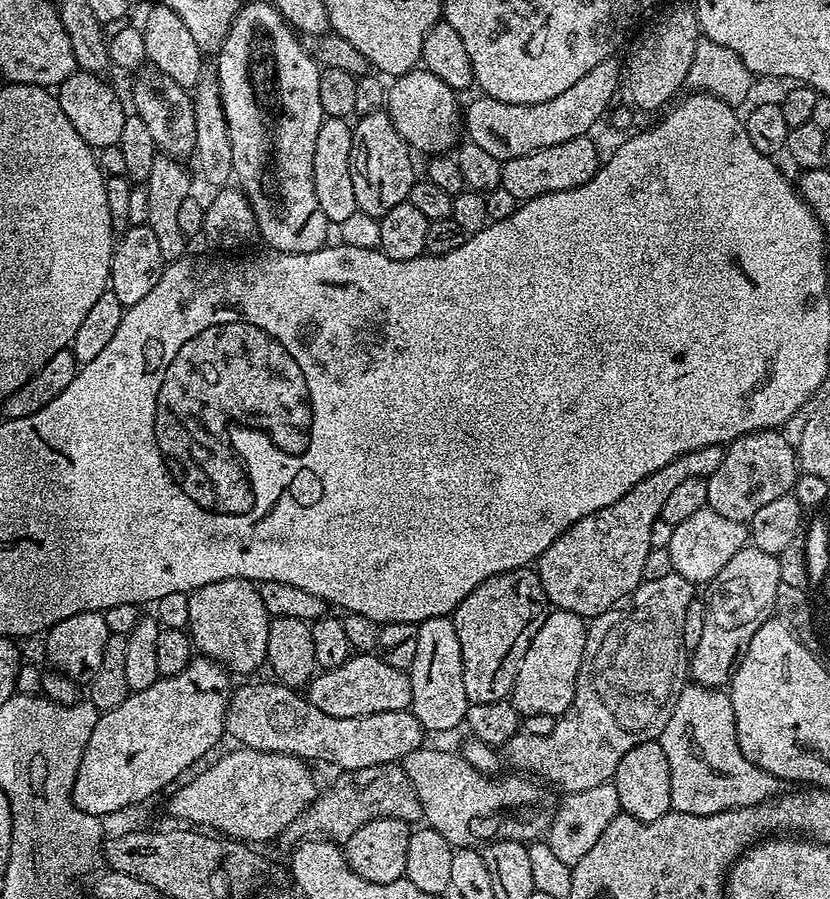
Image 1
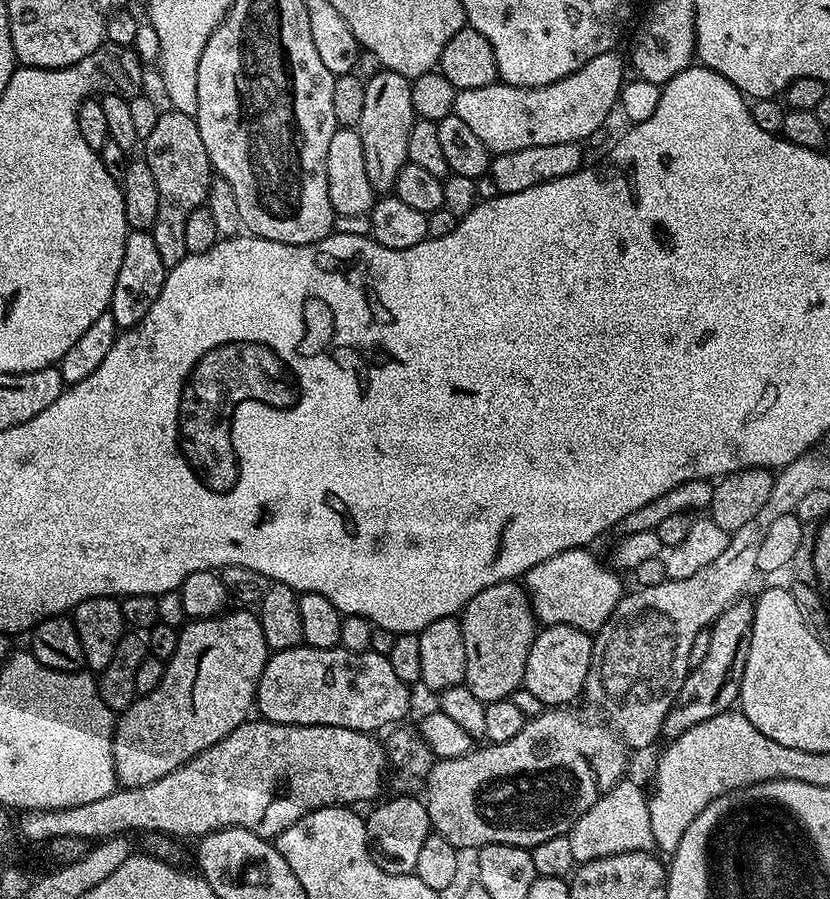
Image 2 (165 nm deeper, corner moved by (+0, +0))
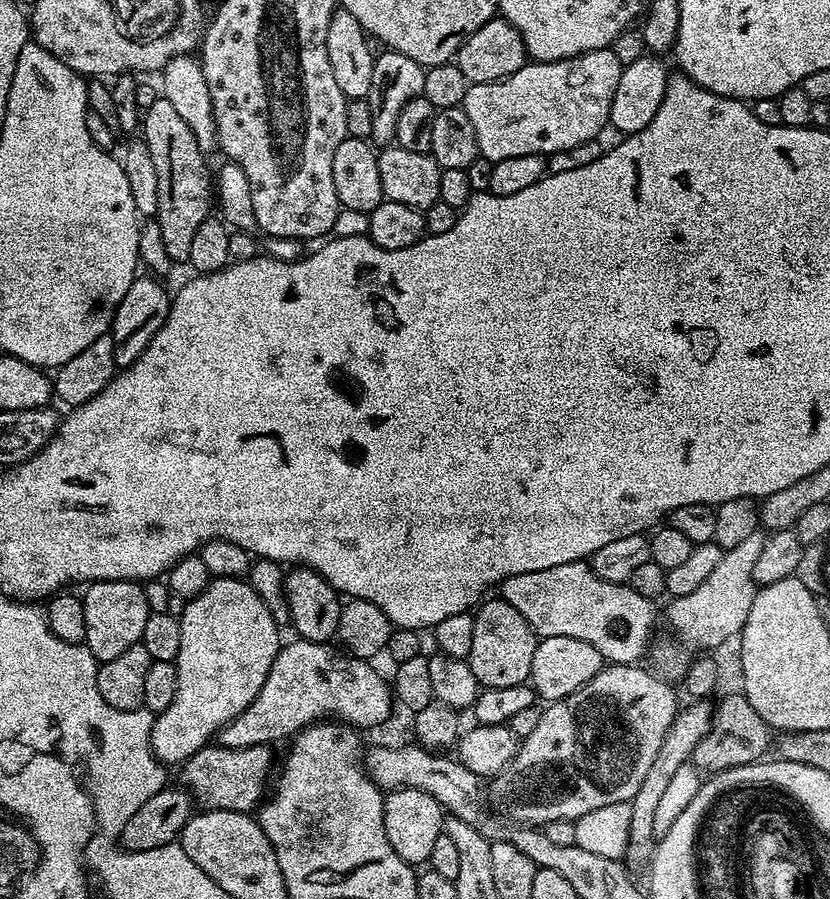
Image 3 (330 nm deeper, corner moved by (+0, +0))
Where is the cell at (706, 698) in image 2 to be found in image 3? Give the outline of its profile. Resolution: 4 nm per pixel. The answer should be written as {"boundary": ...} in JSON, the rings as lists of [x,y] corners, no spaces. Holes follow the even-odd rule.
{"boundary":[[[696,698],[679,709],[670,726],[666,730],[666,738],[662,738],[662,748],[658,750],[658,756],[654,758],[654,766],[650,766],[646,778],[642,778],[642,786],[638,786],[638,794],[630,801],[630,838],[626,842],[626,850],[622,857],[622,863],[632,874],[647,873],[652,863],[652,856],[656,853],[658,838],[654,834],[654,813],[662,793],[667,789],[668,784],[673,780],[674,774],[679,768],[685,767],[691,761],[695,747],[702,742],[711,728],[713,718],[713,705],[704,698]]]}

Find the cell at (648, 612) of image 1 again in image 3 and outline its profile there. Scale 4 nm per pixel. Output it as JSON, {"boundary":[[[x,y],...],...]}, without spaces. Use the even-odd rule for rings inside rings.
{"boundary":[[[757,530],[739,546],[727,549],[722,562],[718,562],[718,567],[710,573],[706,582],[702,582],[702,586],[698,586],[698,590],[667,601],[668,624],[672,627],[673,634],[681,641],[664,640],[660,645],[655,645],[655,667],[664,668],[660,670],[665,677],[683,677],[684,671],[694,659],[694,654],[699,653],[701,649],[716,650],[712,648],[718,647],[723,640],[735,641],[743,632],[746,618],[750,614],[750,606],[758,591],[758,586],[754,582],[754,562],[758,558],[758,553],[762,551],[764,537],[765,533]]]}

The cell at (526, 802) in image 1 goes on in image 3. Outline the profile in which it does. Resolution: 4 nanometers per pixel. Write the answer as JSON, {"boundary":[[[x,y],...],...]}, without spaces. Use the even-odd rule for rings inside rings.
{"boundary":[[[639,663],[608,664],[601,668],[598,674],[594,674],[594,678],[590,678],[590,682],[586,682],[581,688],[574,690],[574,694],[570,694],[561,700],[551,701],[541,711],[536,729],[519,741],[516,757],[497,776],[491,777],[490,804],[501,817],[517,824],[543,826],[555,820],[574,822],[578,818],[582,818],[582,814],[590,814],[590,810],[598,810],[598,806],[614,806],[615,804],[627,804],[632,801],[634,794],[638,794],[638,786],[642,786],[642,778],[646,778],[647,772],[650,771],[650,766],[654,766],[654,758],[658,756],[658,750],[662,748],[662,738],[666,738],[666,730],[670,730],[678,711],[676,692],[668,685],[671,683],[663,675],[657,674],[655,671],[652,671],[653,673],[647,672],[646,669],[640,667]]]}

